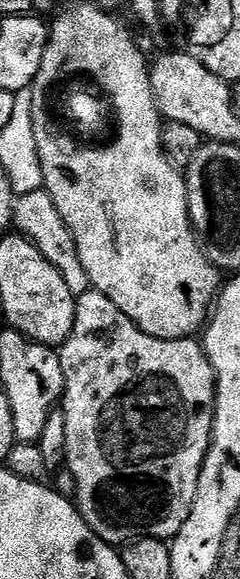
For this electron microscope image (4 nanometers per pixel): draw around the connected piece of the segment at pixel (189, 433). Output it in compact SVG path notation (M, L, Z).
M89 291L76 297L74 327L63 345L59 346L58 352L64 372L62 412L66 423L66 469L72 472L76 480L74 504L80 510L82 519L91 527L97 540L113 547L127 544L137 537L175 539L194 507L198 479L212 442L212 415L216 412L216 376L212 365L176 365L176 341L158 339L143 333L104 291Z

